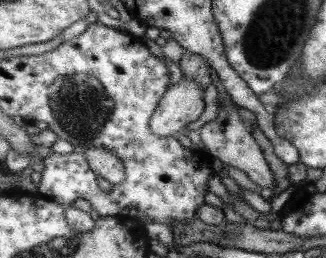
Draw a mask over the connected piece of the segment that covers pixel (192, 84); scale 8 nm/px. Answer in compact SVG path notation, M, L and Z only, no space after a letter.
M183 77L180 81L173 85L167 94L160 100L159 107L155 111L154 117L151 119L151 132L159 138L174 137L178 131L182 132L191 122L196 122L206 108L204 102L205 90L194 81Z

